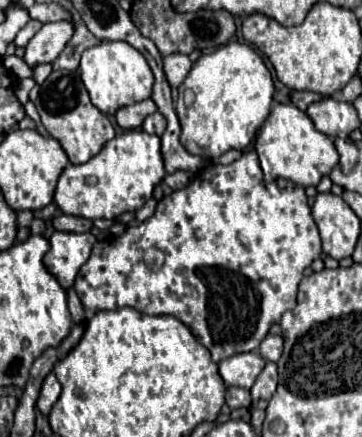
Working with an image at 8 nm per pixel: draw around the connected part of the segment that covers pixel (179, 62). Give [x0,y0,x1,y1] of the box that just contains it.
[164,52,192,86]

